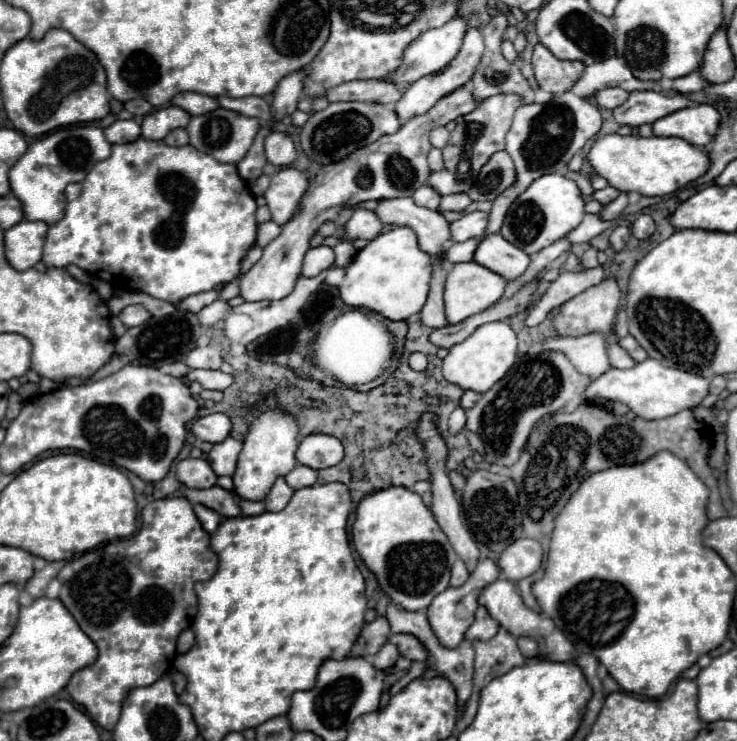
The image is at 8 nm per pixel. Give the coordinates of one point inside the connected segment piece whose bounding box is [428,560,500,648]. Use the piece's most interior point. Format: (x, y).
(451, 612)

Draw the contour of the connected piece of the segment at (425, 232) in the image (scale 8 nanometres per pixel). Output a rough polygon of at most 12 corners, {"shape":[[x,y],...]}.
{"shape":[[412,198],[380,200],[384,224],[408,226],[436,258],[450,244],[446,218]]}

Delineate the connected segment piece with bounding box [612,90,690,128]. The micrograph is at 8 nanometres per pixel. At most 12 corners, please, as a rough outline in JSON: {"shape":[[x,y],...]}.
{"shape":[[630,92],[618,124],[652,124],[690,104],[684,94]]}

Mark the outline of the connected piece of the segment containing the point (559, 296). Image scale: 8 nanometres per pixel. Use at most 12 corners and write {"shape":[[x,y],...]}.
{"shape":[[602,266],[562,272],[528,310],[526,326],[538,326],[554,308],[600,284]]}

